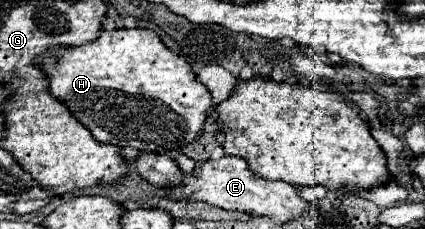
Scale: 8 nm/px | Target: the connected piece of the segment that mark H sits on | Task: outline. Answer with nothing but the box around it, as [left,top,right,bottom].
[35,28,213,152]

